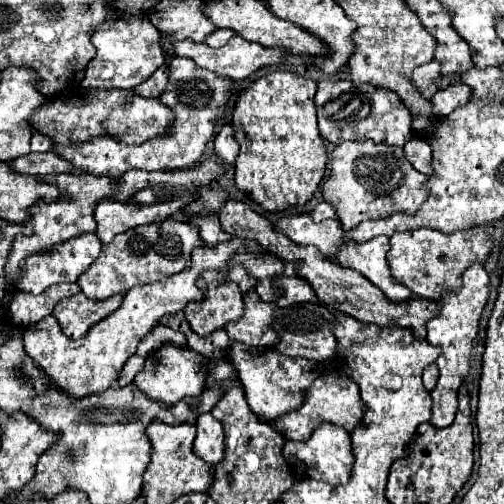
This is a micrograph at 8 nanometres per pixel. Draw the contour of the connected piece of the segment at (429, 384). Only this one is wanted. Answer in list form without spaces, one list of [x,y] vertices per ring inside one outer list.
[[[432,363],[432,365],[428,365],[428,367],[424,369],[424,387],[426,387],[428,391],[432,391],[434,385],[436,385],[436,381],[438,381],[438,367]]]

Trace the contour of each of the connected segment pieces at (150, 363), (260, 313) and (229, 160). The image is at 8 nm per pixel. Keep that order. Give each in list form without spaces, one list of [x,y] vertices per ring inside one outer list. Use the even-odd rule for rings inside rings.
[[[164,345],[146,357],[146,365],[136,375],[134,385],[140,387],[140,391],[150,401],[164,403],[170,407],[186,397],[200,397],[202,395],[202,391],[204,391],[204,363],[206,363],[206,357],[202,357],[196,351],[190,351],[188,347],[180,349],[180,347]]]
[[[254,291],[244,297],[244,315],[238,321],[228,323],[224,329],[232,339],[254,347],[276,347],[280,343],[278,331],[274,331],[272,321],[276,313],[276,303],[262,301]]]
[[[224,125],[222,131],[216,135],[216,139],[214,139],[214,149],[216,149],[218,159],[220,159],[224,165],[234,165],[234,163],[236,163],[238,143],[236,143],[236,139],[234,139],[234,131],[232,131],[230,125]]]

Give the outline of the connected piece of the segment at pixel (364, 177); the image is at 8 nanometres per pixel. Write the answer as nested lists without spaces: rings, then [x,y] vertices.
[[[340,143],[334,147],[330,157],[330,171],[322,183],[324,201],[336,209],[336,217],[344,229],[356,227],[366,219],[380,219],[396,211],[406,211],[414,215],[416,209],[426,201],[428,193],[424,189],[426,175],[418,173],[410,161],[404,157],[400,147],[388,143]]]

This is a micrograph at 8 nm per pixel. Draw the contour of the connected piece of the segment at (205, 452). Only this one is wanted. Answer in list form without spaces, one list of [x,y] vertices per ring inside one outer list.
[[[202,413],[196,421],[198,435],[194,439],[194,453],[206,463],[216,465],[224,457],[224,429],[210,413]]]

